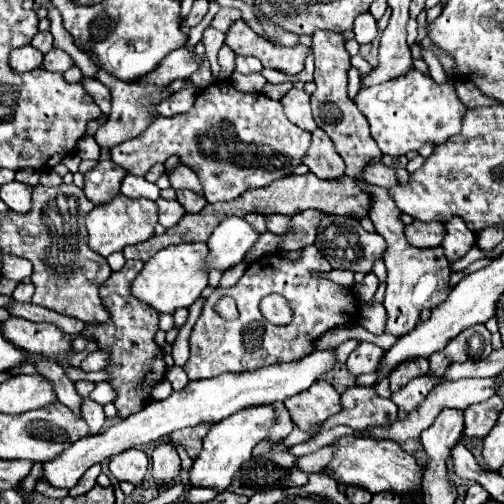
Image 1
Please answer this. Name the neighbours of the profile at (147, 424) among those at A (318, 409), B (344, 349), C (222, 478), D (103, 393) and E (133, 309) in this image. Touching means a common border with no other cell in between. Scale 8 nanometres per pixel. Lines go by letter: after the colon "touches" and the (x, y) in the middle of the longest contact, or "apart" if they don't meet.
A: touches (303, 390)
B: touches (334, 355)
C: touches (242, 409)
D: apart
E: touches (138, 411)

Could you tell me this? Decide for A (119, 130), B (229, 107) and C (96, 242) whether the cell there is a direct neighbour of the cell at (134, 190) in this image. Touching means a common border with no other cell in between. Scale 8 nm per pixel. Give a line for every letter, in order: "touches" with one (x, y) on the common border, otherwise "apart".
A: apart
B: touches (135, 174)
C: touches (137, 198)

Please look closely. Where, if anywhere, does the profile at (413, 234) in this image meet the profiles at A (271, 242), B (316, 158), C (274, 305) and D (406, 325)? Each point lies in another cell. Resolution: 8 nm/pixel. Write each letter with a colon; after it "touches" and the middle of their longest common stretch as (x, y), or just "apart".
A: apart
B: apart
C: apart
D: touches (414, 245)

